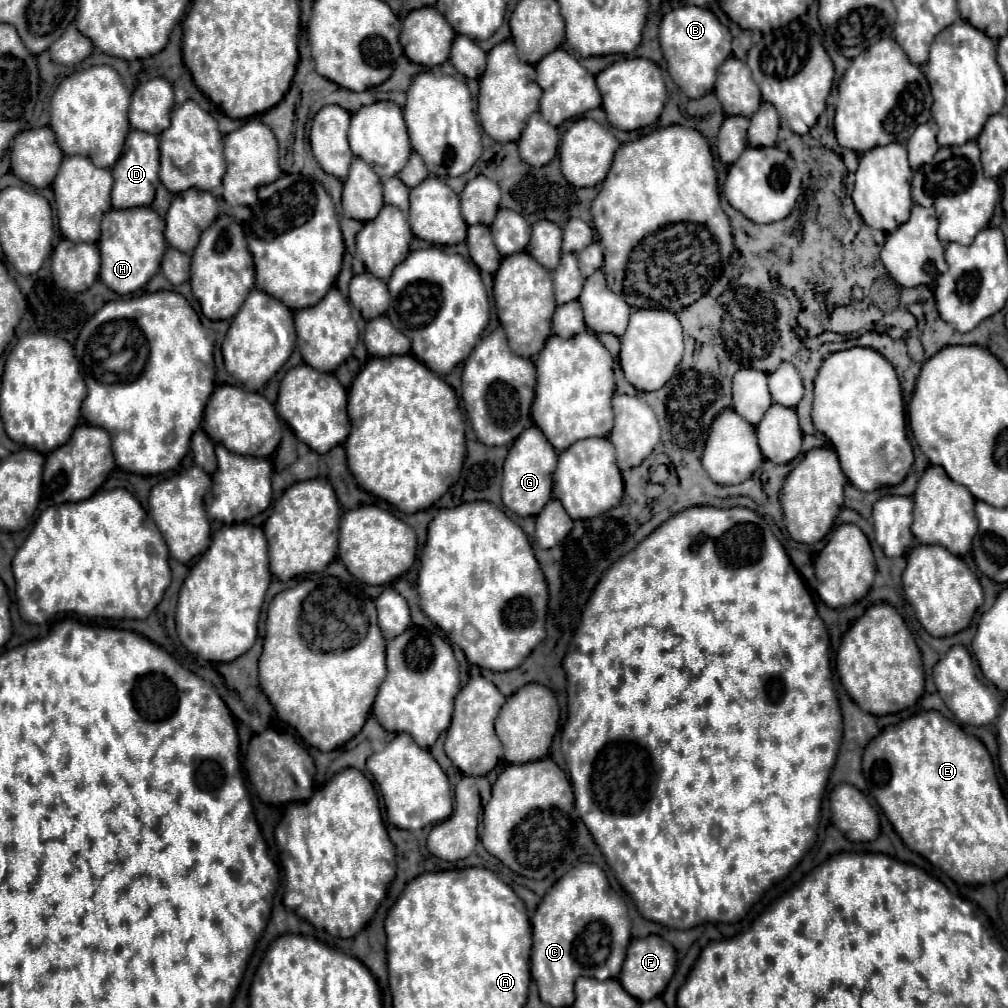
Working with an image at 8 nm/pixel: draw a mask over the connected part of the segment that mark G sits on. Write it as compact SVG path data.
M532 425L522 431L522 435L514 441L504 461L504 479L502 479L502 503L506 509L520 517L538 515L542 507L552 497L552 473L556 469L558 455L554 447L546 441L542 431Z

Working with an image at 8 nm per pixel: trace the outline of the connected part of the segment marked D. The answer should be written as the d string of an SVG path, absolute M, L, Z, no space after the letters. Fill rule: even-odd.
M132 129L128 133L128 139L124 143L122 157L112 167L114 187L112 187L112 207L114 209L128 209L128 207L140 207L140 205L152 205L156 187L160 183L158 179L158 167L160 167L160 151L158 151L158 137Z

